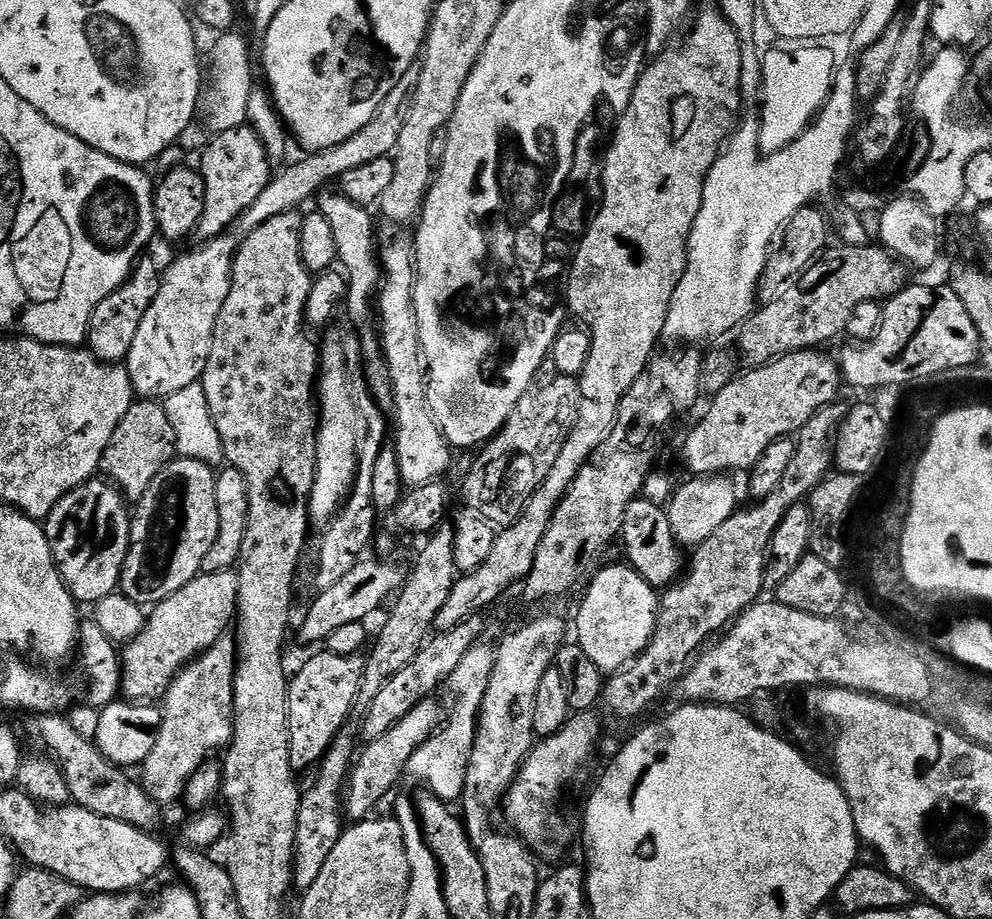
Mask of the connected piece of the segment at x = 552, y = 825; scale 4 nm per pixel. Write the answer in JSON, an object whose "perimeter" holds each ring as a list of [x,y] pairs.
{"perimeter":[[[595,711],[577,712],[569,716],[568,720],[560,728],[560,732],[552,736],[545,736],[533,747],[524,759],[524,765],[520,767],[520,773],[516,775],[516,780],[510,786],[508,795],[504,798],[503,813],[507,827],[515,832],[523,840],[526,847],[532,851],[533,856],[544,860],[563,861],[564,855],[568,852],[568,847],[572,843],[577,843],[578,828],[571,824],[564,817],[564,812],[560,809],[560,799],[564,796],[564,791],[579,778],[584,772],[584,767],[596,756],[596,747],[600,744],[600,720],[596,717]]]}

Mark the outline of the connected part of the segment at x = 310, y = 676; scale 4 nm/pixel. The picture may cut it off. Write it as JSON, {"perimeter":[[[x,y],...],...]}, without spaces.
{"perimeter":[[[320,650],[317,656],[312,656],[300,669],[297,670],[288,682],[290,694],[290,726],[292,727],[292,766],[315,769],[328,753],[328,747],[334,742],[334,738],[349,723],[348,715],[353,715],[356,706],[356,695],[362,682],[365,657],[339,656],[327,650]]]}

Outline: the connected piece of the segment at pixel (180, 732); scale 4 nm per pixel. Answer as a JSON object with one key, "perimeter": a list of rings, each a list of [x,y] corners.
{"perimeter":[[[225,634],[212,648],[186,665],[162,697],[164,717],[154,742],[154,750],[139,769],[139,779],[150,798],[161,806],[183,797],[190,778],[212,756],[223,753],[232,742],[234,702],[234,673],[236,671],[236,642]]]}

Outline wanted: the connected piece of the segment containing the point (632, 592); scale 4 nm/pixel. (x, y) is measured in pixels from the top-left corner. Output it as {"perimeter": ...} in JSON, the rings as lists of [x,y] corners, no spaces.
{"perimeter":[[[627,563],[612,564],[609,568],[598,572],[587,581],[588,589],[586,589],[587,584],[583,589],[584,601],[576,612],[575,639],[582,646],[582,650],[586,650],[586,655],[594,661],[594,666],[598,666],[605,674],[611,674],[631,664],[652,641],[652,635],[656,629],[656,616],[660,613],[660,600],[657,589],[644,581]]]}

